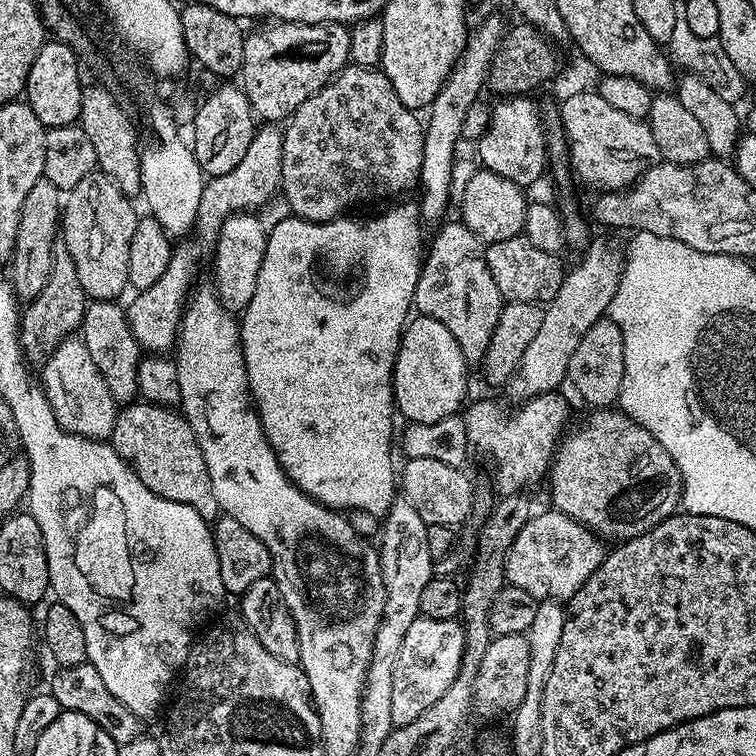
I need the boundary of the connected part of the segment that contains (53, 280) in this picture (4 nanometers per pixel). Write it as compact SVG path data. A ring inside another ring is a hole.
M57 242L50 262L50 278L46 278L42 294L27 301L20 317L20 344L25 357L33 365L43 365L62 341L81 331L89 303L90 298L82 290L82 282L78 282L78 270L74 267L74 258L70 258L70 250L66 250L62 242Z

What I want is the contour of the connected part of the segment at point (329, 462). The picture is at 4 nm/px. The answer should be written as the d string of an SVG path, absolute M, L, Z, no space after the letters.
M393 203L389 212L384 212L381 216L372 216L369 220L348 220L349 218L337 218L334 220L326 220L317 222L315 220L301 220L299 216L291 215L288 220L279 222L274 230L268 233L268 241L266 242L266 254L262 258L262 270L258 274L258 286L254 289L254 298L250 298L248 305L244 307L240 325L240 342L244 346L244 361L246 362L246 374L248 375L248 390L252 393L252 402L256 409L256 413L260 415L262 422L262 430L266 434L266 438L270 442L270 446L274 450L274 454L278 458L278 462L282 466L282 470L294 482L294 486L298 486L310 498L317 500L319 504L325 504L328 508L337 510L366 510L377 514L384 514L391 509L392 502L398 496L398 476L394 471L388 472L388 408L390 412L390 369L396 361L396 350L398 347L398 338L404 333L406 323L406 315L404 312L411 313L414 308L414 290L418 286L418 278L420 277L420 265L422 263L422 255L426 250L426 236L424 240L425 229L422 227L420 219L419 203L396 204Z

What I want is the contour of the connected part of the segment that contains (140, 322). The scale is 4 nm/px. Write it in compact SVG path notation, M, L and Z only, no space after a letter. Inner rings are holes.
M264 122L259 125L242 157L242 162L230 170L230 174L211 177L202 190L202 202L198 202L198 214L193 244L184 244L172 253L170 266L166 274L154 282L154 286L141 288L135 293L132 305L127 305L128 324L132 327L134 338L141 349L152 354L164 354L175 345L180 334L180 320L184 316L186 297L197 283L196 271L199 270L200 255L213 251L216 239L220 237L220 228L233 212L255 213L268 199L277 195L282 174L282 138L283 131L275 123ZM185 295L185 296L184 296ZM168 348L168 349L167 349Z

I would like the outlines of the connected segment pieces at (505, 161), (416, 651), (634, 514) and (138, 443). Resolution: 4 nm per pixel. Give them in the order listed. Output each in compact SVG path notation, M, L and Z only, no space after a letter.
M521 94L497 99L500 101L491 105L490 126L478 141L479 163L487 171L498 174L525 190L531 189L531 184L539 182L540 175L543 172L545 175L546 165L549 163L548 148L544 145L542 108L541 105L536 105L532 98L531 95Z
M421 614L417 617L404 637L392 672L391 713L394 725L414 722L414 718L418 718L418 714L422 714L422 710L430 710L430 706L434 706L434 702L438 702L438 698L442 698L442 694L446 694L446 690L450 690L450 682L454 682L460 669L463 649L464 626L459 619L435 620Z
M615 407L598 408L587 414L589 416L585 420L580 420L577 424L575 421L556 445L546 477L548 492L552 495L551 507L574 518L601 537L609 541L612 539L612 542L638 538L661 524L666 517L677 515L682 504L684 483L674 458L666 454L662 442L658 442L658 438L654 438L650 430Z
M147 402L123 405L117 411L110 443L154 494L198 510L209 522L221 515L220 503L214 498L214 486L206 470L206 458L202 458L194 430L179 411Z

